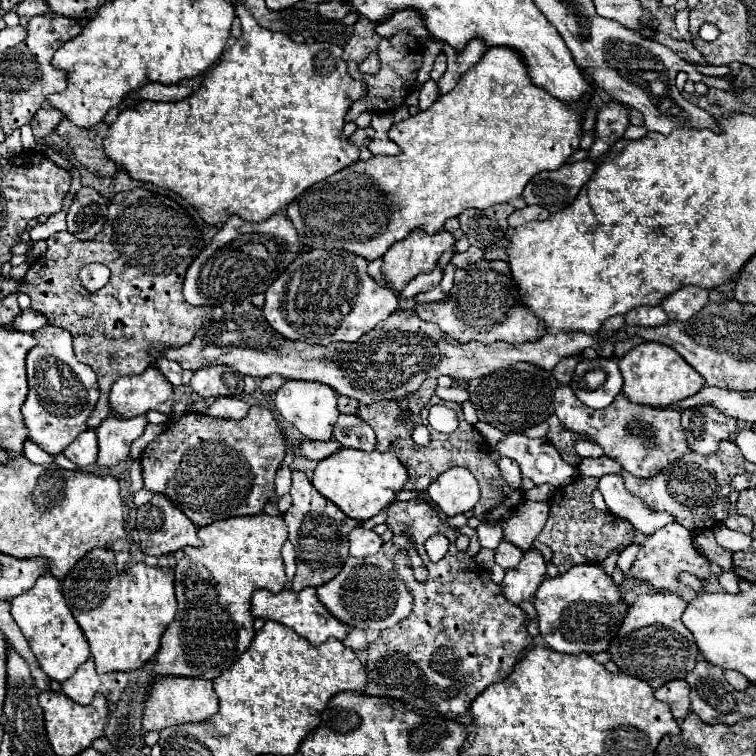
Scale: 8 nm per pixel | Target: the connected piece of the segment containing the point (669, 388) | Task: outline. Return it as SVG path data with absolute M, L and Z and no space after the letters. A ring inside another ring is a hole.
M640 343L632 351L628 351L624 357L618 359L620 373L624 377L624 389L622 393L638 405L650 405L650 407L668 407L676 401L682 401L694 393L698 393L704 387L704 379L676 355L670 347L664 347L660 343Z

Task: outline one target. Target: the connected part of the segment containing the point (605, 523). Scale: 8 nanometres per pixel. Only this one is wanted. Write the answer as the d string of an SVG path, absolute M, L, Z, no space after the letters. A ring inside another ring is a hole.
M576 477L572 483L556 489L556 493L550 497L550 517L538 539L550 547L552 563L560 573L566 573L570 567L582 563L600 565L612 551L622 551L634 543L634 527L626 519L594 509L590 495L596 485L596 477Z

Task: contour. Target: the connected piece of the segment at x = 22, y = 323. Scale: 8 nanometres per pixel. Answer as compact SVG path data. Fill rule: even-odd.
M26 309L26 311L22 311L22 313L12 321L10 329L24 331L24 333L32 333L32 331L44 327L44 325L46 325L44 315L40 315L40 313L34 311L34 309Z

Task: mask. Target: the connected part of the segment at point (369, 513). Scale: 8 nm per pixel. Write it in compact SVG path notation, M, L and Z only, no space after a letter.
M340 449L338 455L330 455L330 459L320 461L312 477L312 485L320 495L332 501L344 515L358 521L366 521L394 503L396 493L404 489L406 481L408 473L396 455L356 449Z

